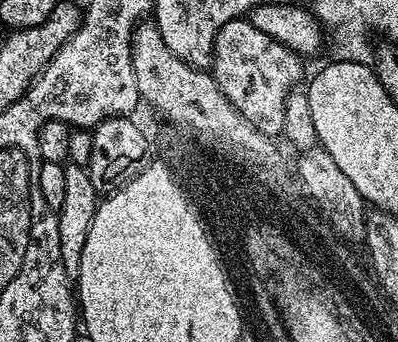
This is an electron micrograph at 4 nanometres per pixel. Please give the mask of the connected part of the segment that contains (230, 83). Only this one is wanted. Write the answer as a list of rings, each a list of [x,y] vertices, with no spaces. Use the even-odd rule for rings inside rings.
[[[237,19],[218,31],[212,44],[210,72],[232,106],[258,131],[276,139],[284,132],[286,99],[305,80],[303,64],[299,53],[258,31],[247,19]]]

